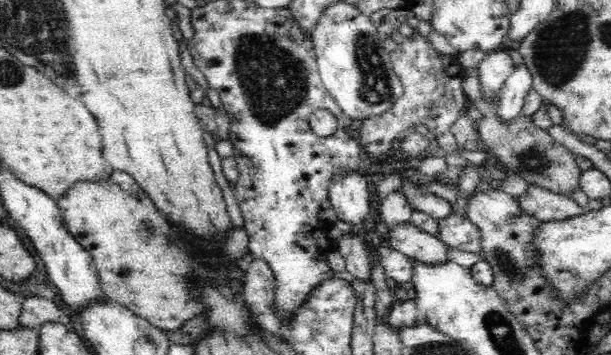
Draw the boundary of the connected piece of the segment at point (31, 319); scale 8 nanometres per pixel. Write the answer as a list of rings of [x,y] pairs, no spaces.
[[[38,295],[23,299],[19,322],[21,327],[28,329],[39,329],[44,322],[60,322],[73,330],[70,317],[54,301]]]

